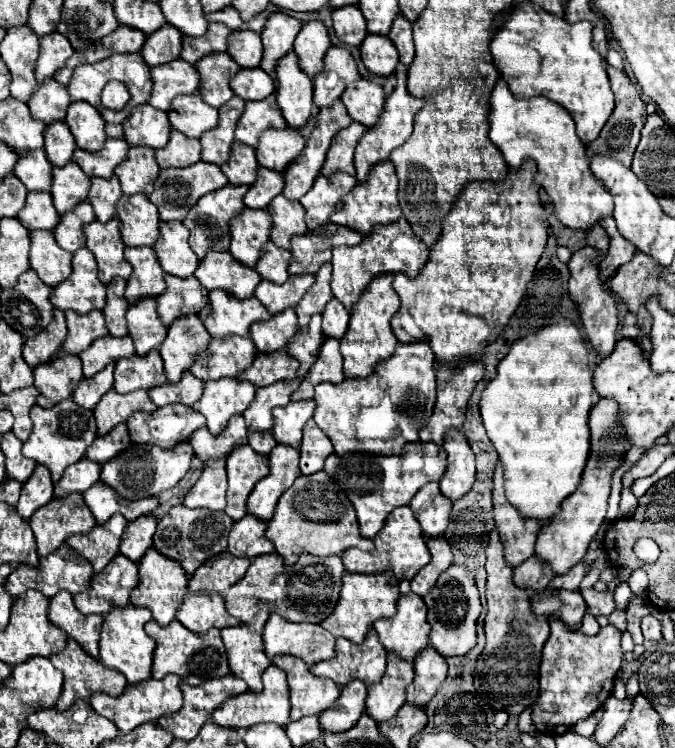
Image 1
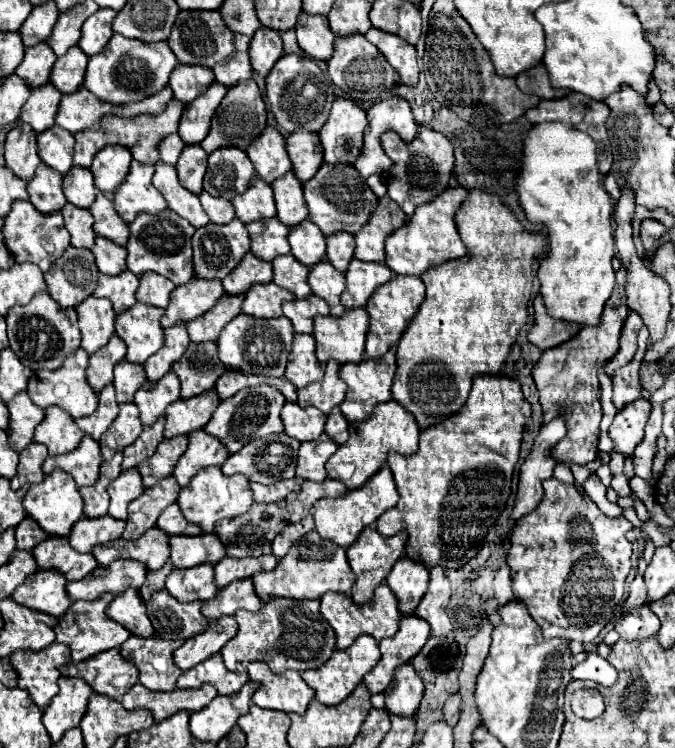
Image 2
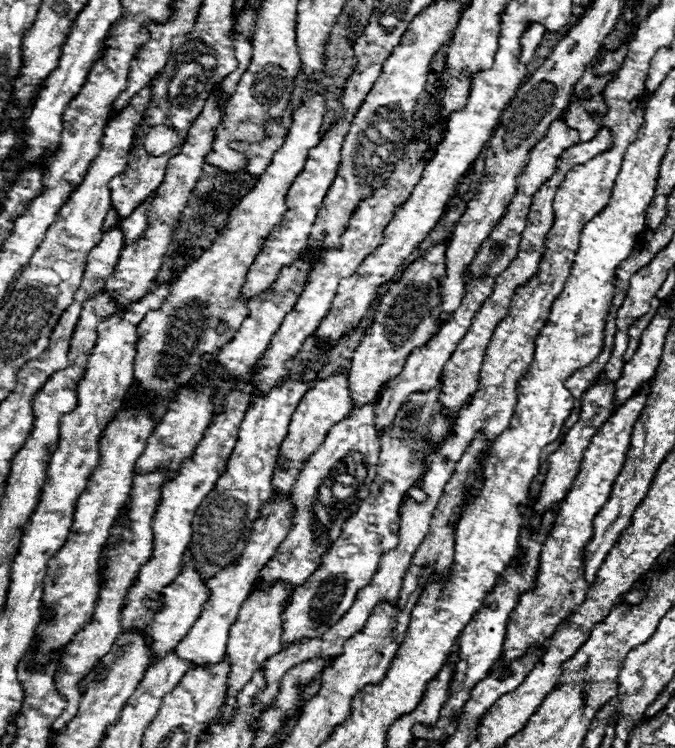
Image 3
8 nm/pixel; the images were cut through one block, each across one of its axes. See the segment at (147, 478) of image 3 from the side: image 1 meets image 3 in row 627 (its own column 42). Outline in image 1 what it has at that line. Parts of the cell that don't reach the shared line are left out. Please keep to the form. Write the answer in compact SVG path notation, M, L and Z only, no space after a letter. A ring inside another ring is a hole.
M44 80L44 84L36 88L36 92L32 94L32 100L28 100L30 114L44 124L62 122L66 118L68 106L70 106L68 90L56 84L54 80Z

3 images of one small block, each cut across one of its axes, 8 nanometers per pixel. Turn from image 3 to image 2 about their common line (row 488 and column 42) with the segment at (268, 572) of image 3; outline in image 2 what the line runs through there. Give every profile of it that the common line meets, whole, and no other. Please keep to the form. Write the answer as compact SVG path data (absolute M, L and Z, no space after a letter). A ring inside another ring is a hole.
M38 292L28 304L14 306L6 316L10 348L16 352L18 360L30 370L56 370L64 358L80 348L80 330L78 316L74 308L60 308L46 292Z

